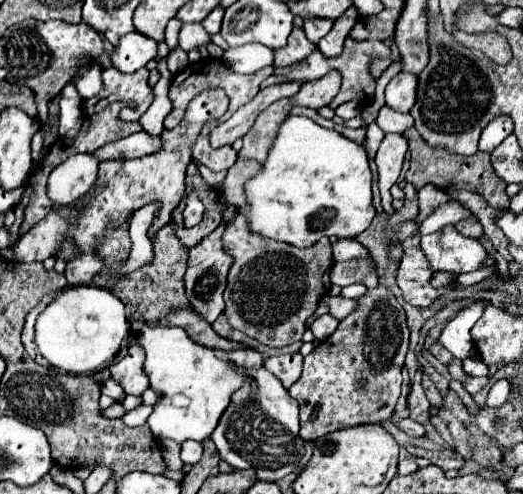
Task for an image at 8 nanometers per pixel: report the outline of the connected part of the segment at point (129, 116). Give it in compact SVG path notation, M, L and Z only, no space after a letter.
M110 66L102 70L102 78L104 78L104 88L100 90L98 96L84 100L82 110L90 116L114 100L124 100L134 104L126 106L126 120L128 122L140 120L140 116L154 100L152 88L148 86L148 70L140 68L132 74L120 74L118 70L114 70L114 66Z

